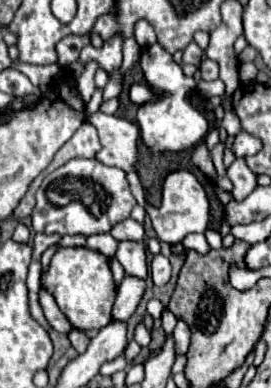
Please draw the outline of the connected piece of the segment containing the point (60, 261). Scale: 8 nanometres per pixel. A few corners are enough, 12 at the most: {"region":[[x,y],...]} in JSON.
{"region":[[59,248],[45,288],[73,328],[101,330],[117,296],[109,258]]}

